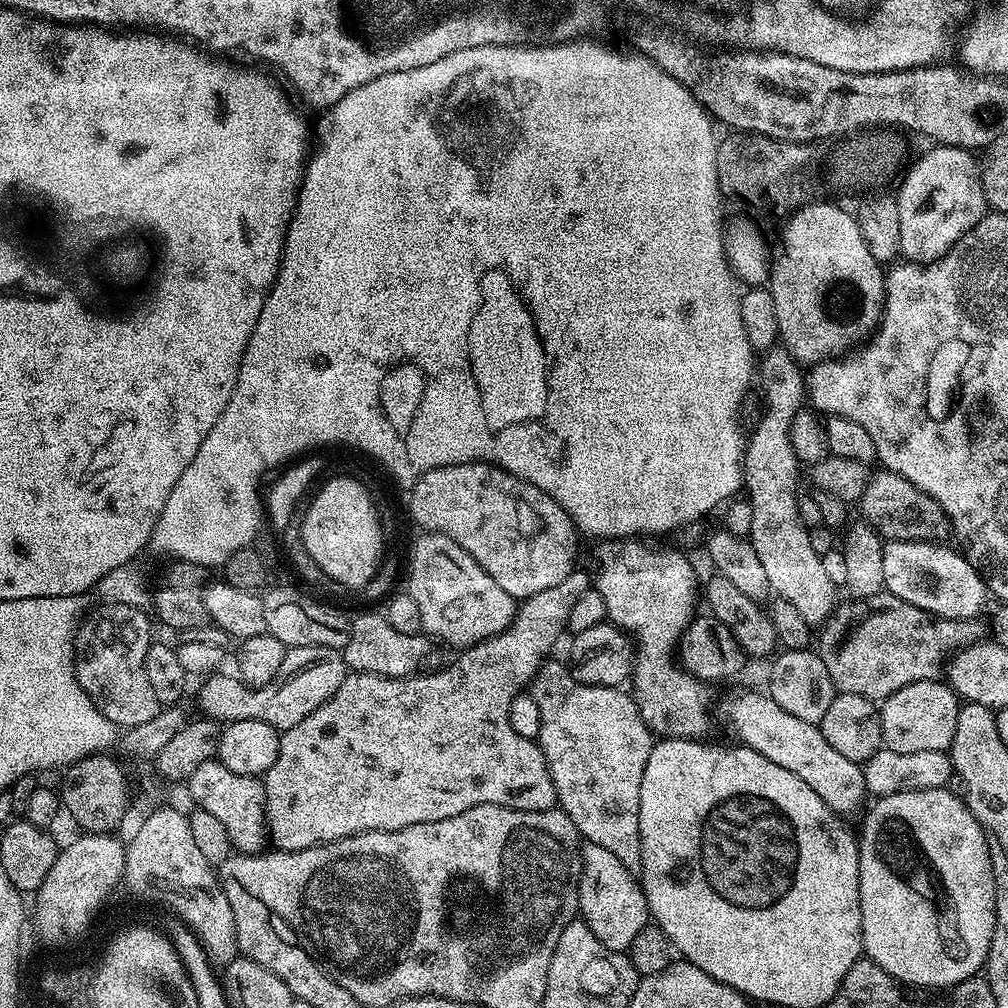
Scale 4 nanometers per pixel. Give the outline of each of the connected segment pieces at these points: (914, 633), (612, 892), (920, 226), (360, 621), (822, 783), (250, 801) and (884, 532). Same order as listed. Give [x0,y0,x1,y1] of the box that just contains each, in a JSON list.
[[818,591,981,702],[579,843,650,953],[895,146,989,264],[342,612,445,678],[720,692,866,812],[186,758,266,854],[858,470,952,542]]

